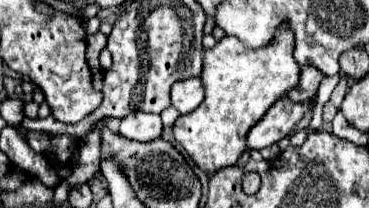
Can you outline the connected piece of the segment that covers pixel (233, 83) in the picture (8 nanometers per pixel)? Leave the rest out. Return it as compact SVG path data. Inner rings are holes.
M282 27L274 43L262 49L246 49L238 39L224 37L216 47L204 51L204 101L194 113L180 115L172 127L174 139L186 149L192 161L208 175L236 165L246 149L248 131L264 117L272 103L298 85L300 65L292 57L292 33Z

